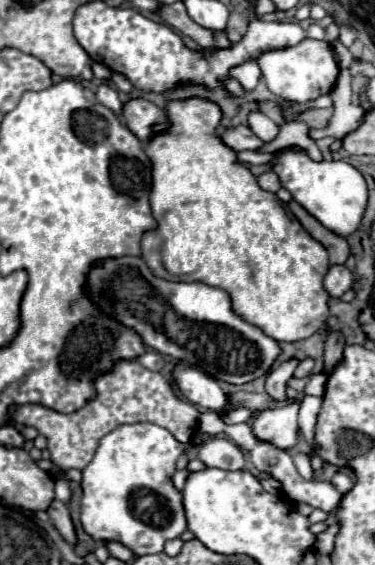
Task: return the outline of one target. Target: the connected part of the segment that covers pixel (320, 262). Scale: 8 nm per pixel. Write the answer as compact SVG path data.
M193 98L193 100L185 100L185 102L169 102L167 104L167 110L165 114L169 116L169 130L165 134L159 134L155 136L147 146L145 146L145 152L147 156L151 158L153 162L153 190L151 190L151 210L153 210L153 216L157 220L157 230L155 232L147 232L143 236L143 242L141 242L141 248L143 248L143 260L147 262L147 266L151 268L153 276L159 276L163 280L169 280L169 282L203 282L207 286L215 286L215 288L221 288L225 292L229 292L231 296L231 304L233 304L233 312L237 316L241 316L245 322L261 328L267 336L271 336L273 340L277 342L297 342L297 340L303 340L303 338L309 338L311 334L315 334L327 320L329 316L329 294L327 290L323 288L323 278L329 270L329 258L327 258L327 250L323 248L323 244L319 244L315 238L311 238L305 228L299 224L297 218L293 218L285 206L279 202L279 198L271 192L265 192L259 188L257 180L253 178L253 174L237 162L237 154L227 148L219 136L215 134L215 128L219 124L219 118L221 118L221 110L217 104L211 104L207 100L199 100L199 98Z

